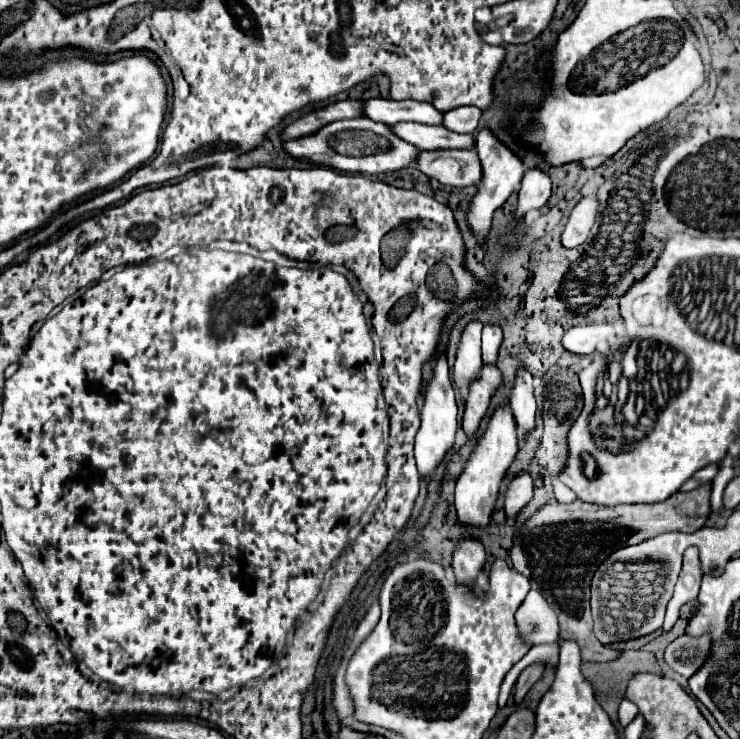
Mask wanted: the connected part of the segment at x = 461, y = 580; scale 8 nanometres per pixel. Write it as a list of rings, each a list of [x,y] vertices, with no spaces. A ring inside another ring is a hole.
[[[461,536],[453,556],[453,572],[455,572],[457,584],[465,588],[473,588],[477,574],[483,570],[483,564],[485,564],[483,546],[471,536]]]

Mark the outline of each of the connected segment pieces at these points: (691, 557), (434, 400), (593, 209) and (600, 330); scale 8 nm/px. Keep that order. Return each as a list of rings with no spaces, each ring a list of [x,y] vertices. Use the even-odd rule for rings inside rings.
[[[690,547],[683,555],[681,574],[679,574],[679,580],[675,584],[675,594],[667,606],[663,630],[671,630],[675,620],[679,618],[679,608],[697,596],[701,586],[701,578],[703,578],[701,572],[703,570],[701,570],[699,551],[696,547]]]
[[[439,356],[435,366],[435,376],[427,386],[425,392],[425,406],[421,410],[421,428],[415,438],[415,460],[417,470],[423,480],[429,480],[429,476],[437,470],[437,466],[443,462],[447,452],[455,444],[455,430],[457,430],[457,404],[455,404],[455,392],[449,380],[447,372],[447,358]]]
[[[585,196],[579,200],[579,204],[571,210],[571,218],[561,236],[561,244],[565,248],[577,248],[587,240],[591,226],[595,224],[595,218],[597,218],[597,208],[599,208],[597,198]]]
[[[587,324],[587,326],[575,326],[563,336],[563,346],[573,354],[593,354],[599,350],[599,346],[607,344],[609,340],[609,326],[601,324]]]

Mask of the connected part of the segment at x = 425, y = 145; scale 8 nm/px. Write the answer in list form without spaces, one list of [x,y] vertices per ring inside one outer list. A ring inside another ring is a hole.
[[[401,122],[393,126],[393,132],[401,136],[405,142],[421,148],[421,150],[459,150],[459,148],[473,148],[475,136],[473,134],[457,134],[447,130],[445,126],[425,126],[417,122]]]

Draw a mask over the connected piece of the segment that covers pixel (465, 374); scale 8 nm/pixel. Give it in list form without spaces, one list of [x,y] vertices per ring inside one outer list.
[[[471,322],[459,342],[459,350],[457,350],[457,360],[455,360],[455,368],[453,368],[453,382],[463,398],[463,402],[467,400],[469,394],[469,386],[479,378],[481,374],[481,324],[479,322]]]

